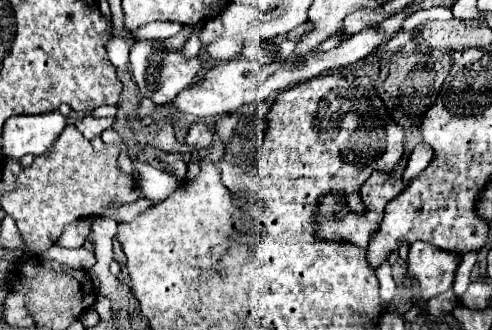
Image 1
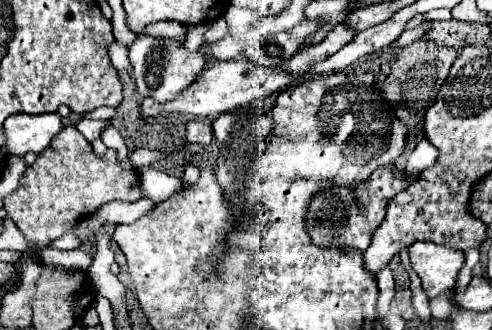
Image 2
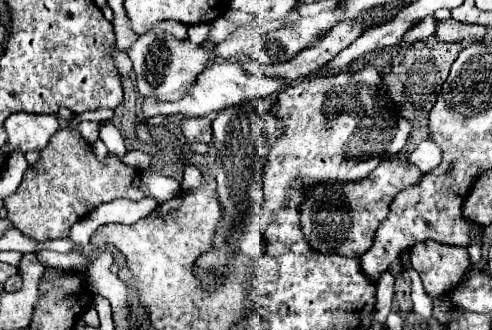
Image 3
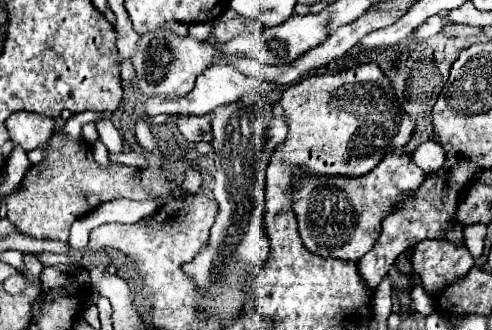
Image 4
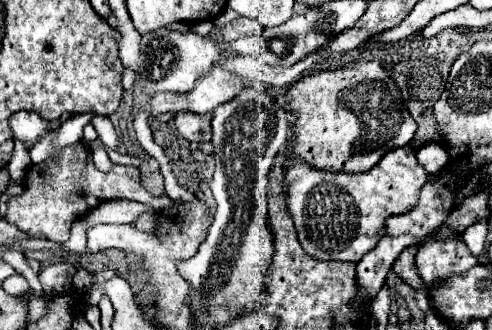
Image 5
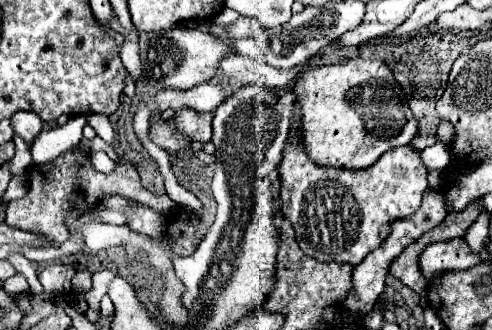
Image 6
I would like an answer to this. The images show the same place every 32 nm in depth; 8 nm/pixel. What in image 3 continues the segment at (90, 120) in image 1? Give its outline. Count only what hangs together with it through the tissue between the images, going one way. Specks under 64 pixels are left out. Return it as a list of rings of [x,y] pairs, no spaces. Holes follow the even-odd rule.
[[[83,121],[79,126],[80,133],[89,143],[94,143],[99,139],[100,122]]]

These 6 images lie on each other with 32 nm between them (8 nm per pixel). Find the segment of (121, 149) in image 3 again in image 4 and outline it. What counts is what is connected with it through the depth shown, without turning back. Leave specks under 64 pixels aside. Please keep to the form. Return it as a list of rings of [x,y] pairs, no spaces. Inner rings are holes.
[[[98,120],[96,128],[98,128],[98,134],[100,134],[100,140],[106,144],[108,150],[112,150],[116,154],[124,152],[124,140],[110,120]]]

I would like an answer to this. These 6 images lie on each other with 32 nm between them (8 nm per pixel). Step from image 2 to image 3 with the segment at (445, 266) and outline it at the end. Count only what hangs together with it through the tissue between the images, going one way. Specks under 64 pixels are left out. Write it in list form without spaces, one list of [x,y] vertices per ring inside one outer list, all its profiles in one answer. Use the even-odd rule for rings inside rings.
[[[418,242],[410,248],[412,268],[420,274],[428,296],[442,296],[460,282],[460,276],[468,268],[468,252],[464,248]]]

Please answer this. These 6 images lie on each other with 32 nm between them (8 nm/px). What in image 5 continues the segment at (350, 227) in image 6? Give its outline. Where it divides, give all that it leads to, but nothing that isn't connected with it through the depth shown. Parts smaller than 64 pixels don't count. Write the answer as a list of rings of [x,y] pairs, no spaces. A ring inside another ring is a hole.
[[[410,146],[394,148],[384,154],[384,158],[368,172],[364,174],[342,174],[342,172],[320,172],[304,164],[302,160],[288,160],[288,212],[292,212],[298,240],[302,248],[316,256],[318,260],[348,260],[358,262],[366,252],[370,252],[380,236],[384,234],[384,220],[388,216],[400,214],[410,210],[420,194],[420,188],[424,186],[428,174],[420,164],[416,162],[414,150]]]

